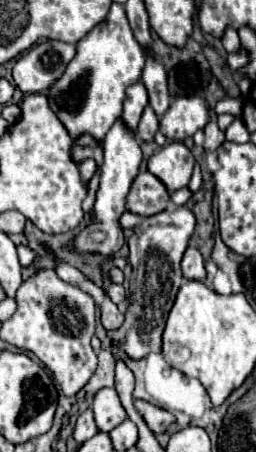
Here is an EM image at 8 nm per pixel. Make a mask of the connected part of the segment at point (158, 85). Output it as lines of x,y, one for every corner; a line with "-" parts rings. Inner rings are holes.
148,52
148,56
146,56
146,64
142,70
142,82
148,90
150,106
156,112
156,116
160,118
170,106
170,94
168,94
168,86
166,86
164,64
160,62
158,54
154,54
154,52

